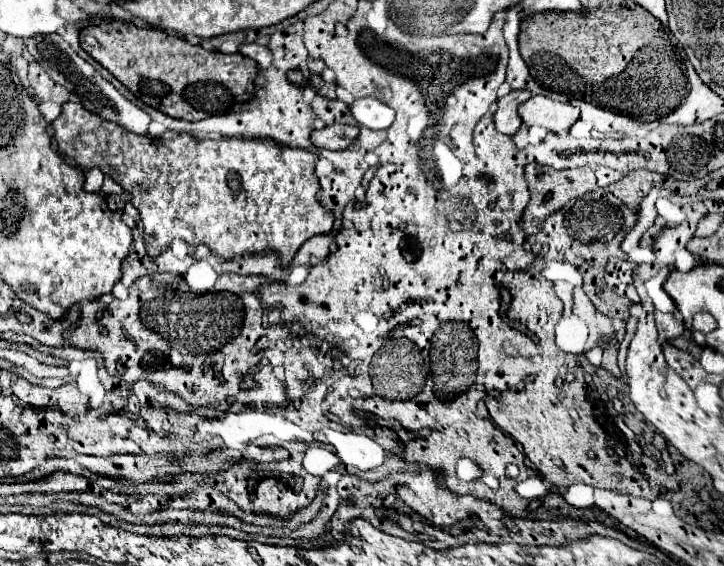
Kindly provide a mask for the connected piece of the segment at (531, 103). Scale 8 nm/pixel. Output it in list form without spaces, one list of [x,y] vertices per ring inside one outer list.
[[[534,95],[520,105],[518,113],[526,125],[540,125],[552,133],[562,133],[578,121],[580,109],[544,95]]]

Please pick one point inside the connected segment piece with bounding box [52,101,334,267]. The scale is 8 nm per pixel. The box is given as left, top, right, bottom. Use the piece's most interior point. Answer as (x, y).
(238, 196)

